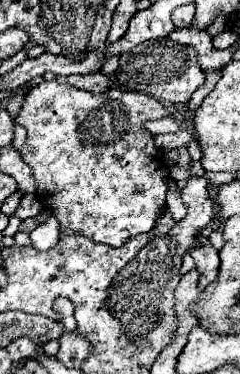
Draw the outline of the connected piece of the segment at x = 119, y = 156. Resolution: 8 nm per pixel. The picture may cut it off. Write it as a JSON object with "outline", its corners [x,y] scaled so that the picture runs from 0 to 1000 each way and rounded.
{"outline":[[[175,214],[167,225],[150,225],[142,235],[125,235],[125,246],[108,251],[108,273],[67,316],[75,332],[92,332],[117,348],[108,380],[83,396],[83,412],[100,422],[100,433],[133,449],[133,471],[150,481],[150,513],[167,540],[183,540],[183,551],[200,551],[200,561],[225,572],[225,583],[250,594],[250,610],[267,626],[308,626],[308,620],[342,620],[358,636],[492,663],[508,658],[533,636],[575,631],[592,620],[617,620],[642,610],[658,567],[675,567],[675,556],[692,556],[692,444],[700,428],[675,422],[675,406],[650,396],[642,385],[642,364],[600,342],[608,321],[642,321],[642,316],[675,316],[700,310],[700,294],[633,257],[583,251],[583,246],[542,246],[542,241],[500,241],[500,235],[458,235],[442,251],[375,251],[350,241],[325,241],[308,230],[275,230],[275,225],[242,225],[233,214]]]}

